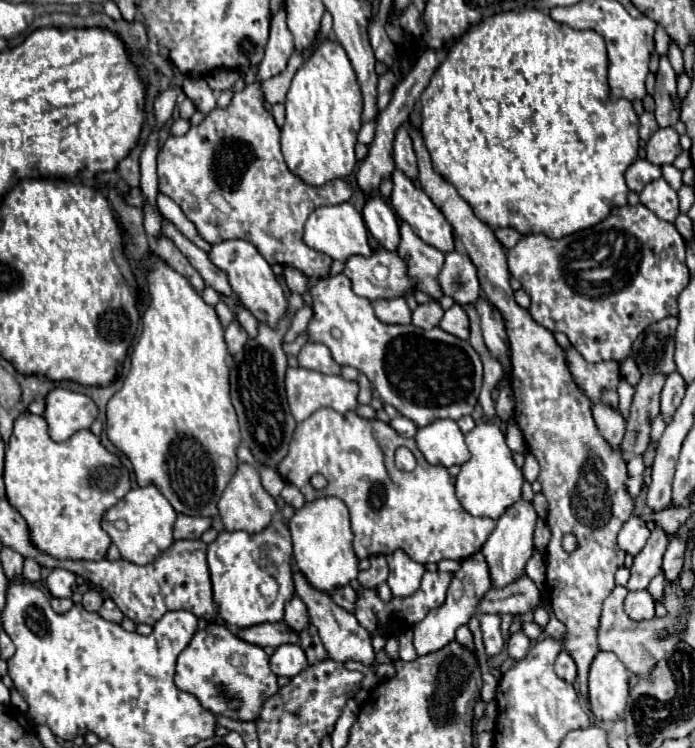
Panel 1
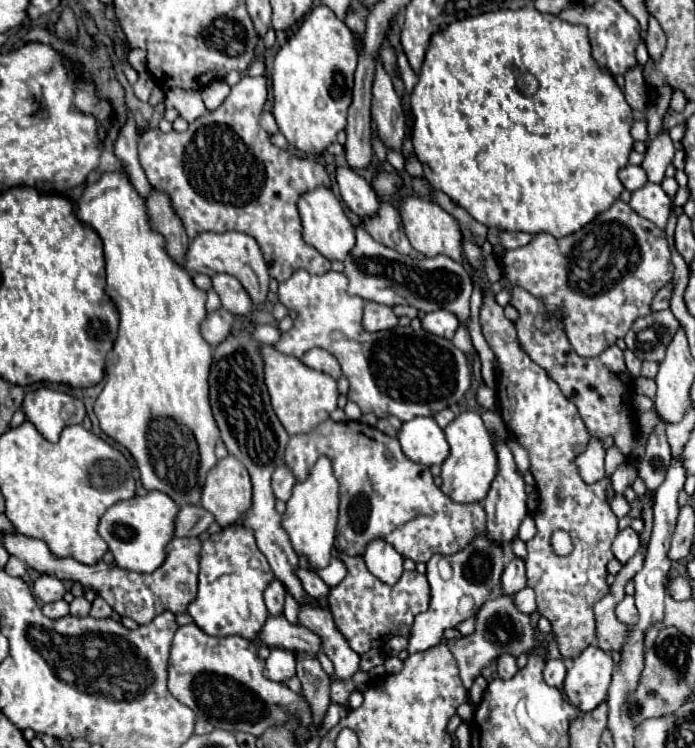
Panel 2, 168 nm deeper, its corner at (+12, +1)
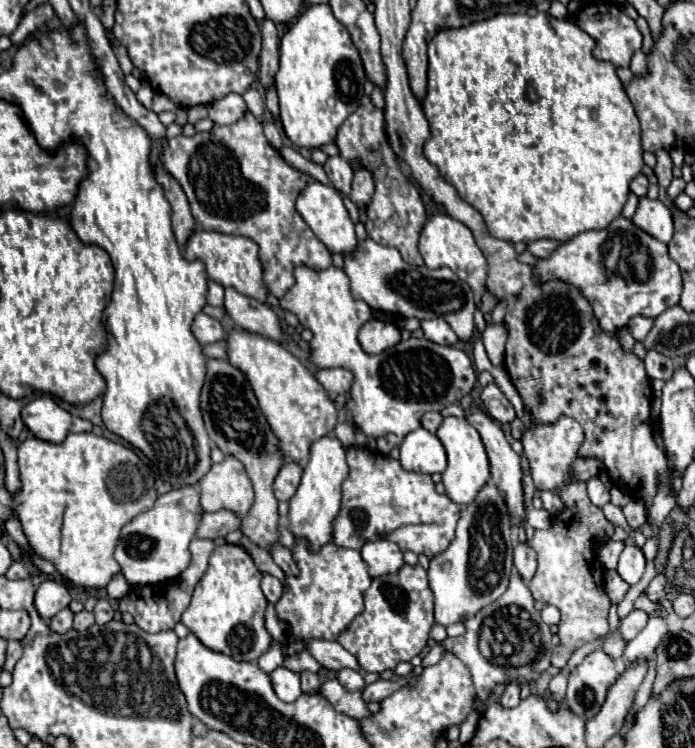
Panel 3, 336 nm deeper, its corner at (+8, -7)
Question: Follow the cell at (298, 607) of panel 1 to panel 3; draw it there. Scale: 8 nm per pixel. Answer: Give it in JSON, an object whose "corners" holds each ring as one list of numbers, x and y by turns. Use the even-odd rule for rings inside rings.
{"corners":[[264,575,264,579,262,579,262,593,266,595,270,605,276,605,280,601,282,593,284,593,284,587,282,587,282,583,276,577]]}

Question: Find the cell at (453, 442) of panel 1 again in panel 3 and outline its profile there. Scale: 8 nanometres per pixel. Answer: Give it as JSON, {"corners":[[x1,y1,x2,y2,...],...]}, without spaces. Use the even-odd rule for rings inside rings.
{"corners":[[420,427,408,433,400,445,400,463,406,471,442,473,446,469,446,449,440,439]]}

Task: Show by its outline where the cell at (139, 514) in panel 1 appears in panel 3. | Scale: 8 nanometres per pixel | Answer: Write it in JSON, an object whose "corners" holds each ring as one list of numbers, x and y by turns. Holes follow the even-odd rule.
{"corners":[[178,489,174,493,160,495,154,507,142,511,130,523,126,523,120,531,120,541,114,551,114,559,118,561,126,581,130,585,156,585,178,577,188,567,188,545,194,539,202,513,198,491]]}

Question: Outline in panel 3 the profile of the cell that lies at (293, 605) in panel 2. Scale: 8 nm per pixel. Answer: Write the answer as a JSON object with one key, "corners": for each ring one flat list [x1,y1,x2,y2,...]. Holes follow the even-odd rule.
{"corners":[[242,537,242,541,240,541,240,545,244,547,244,549,248,549,248,553,252,555,252,559,254,559,254,563,256,563,256,567,262,571,262,573,268,573,268,575,274,575,274,577,278,577,284,585,286,585,286,577,284,577,284,571,272,561,272,555,268,553,268,551,264,551,264,549,260,549,260,547,256,547,256,545,252,545,246,537]]}

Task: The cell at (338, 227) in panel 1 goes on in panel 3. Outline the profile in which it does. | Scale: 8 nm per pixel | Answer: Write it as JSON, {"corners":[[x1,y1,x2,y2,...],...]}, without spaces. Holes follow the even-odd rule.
{"corners":[[318,181,306,185,306,189,300,193,298,201,296,201,296,211,300,213,300,217,308,223,308,227,314,231,314,235,328,247,330,253,340,253,340,255,350,255,356,245,358,239,354,235,354,223,342,203,342,197,336,189,322,185]]}

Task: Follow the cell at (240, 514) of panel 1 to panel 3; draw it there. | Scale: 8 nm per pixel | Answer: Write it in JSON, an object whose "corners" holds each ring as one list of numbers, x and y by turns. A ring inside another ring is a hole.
{"corners":[[232,455,222,463,214,463,200,481,200,505,204,511,228,509,234,515,244,517,252,503,254,493,246,469]]}

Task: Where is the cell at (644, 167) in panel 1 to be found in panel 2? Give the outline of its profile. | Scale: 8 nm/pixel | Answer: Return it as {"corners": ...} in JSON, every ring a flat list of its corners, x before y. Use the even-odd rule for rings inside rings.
{"corners":[[626,165,618,175,620,175,622,185,624,185,628,191,636,191,636,189,640,189,642,185,646,185,646,181,648,181,644,169,642,169,642,167,636,167,636,165]]}

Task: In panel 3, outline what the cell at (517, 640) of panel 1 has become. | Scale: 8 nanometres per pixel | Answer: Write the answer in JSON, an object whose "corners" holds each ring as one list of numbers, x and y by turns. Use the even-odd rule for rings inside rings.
{"corners":[[512,681,506,685,506,689,500,697,500,703,504,707,516,707,520,703,520,683,518,681]]}

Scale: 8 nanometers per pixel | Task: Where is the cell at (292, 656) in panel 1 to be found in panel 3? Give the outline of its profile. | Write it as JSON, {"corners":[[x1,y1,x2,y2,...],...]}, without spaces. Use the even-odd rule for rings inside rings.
{"corners":[[284,665,276,667,270,673,270,679,272,679,272,685,274,685,274,691,276,691,278,699,294,701,296,697,302,695,302,691,300,691,300,675,286,669]]}

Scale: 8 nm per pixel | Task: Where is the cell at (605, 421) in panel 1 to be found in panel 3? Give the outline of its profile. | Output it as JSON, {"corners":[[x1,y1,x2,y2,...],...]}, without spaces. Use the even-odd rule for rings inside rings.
{"corners":[[598,475,588,481,588,497,598,507,604,507,610,501,610,491,606,489,606,485,600,481]]}

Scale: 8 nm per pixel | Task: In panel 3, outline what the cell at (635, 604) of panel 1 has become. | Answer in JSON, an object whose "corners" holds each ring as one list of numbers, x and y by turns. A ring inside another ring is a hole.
{"corners":[[634,609,630,615,626,615,626,617,620,621,620,633,622,633,622,637,624,637,626,641,630,641,632,637,636,637,636,635,644,629,646,621,648,621,648,613]]}

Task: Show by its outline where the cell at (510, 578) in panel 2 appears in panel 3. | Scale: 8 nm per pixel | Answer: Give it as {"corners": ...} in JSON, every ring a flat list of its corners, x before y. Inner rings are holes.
{"corners":[[520,543,514,547,514,567,518,575,528,583,536,573,536,553,528,547,528,543]]}

